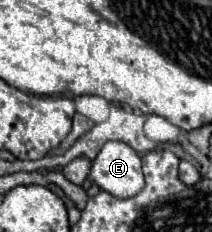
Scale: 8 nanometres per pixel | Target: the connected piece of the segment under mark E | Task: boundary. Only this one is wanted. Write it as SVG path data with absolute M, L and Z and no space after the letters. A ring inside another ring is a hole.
M108 142L92 162L90 180L116 198L128 198L144 188L140 154L124 142Z

